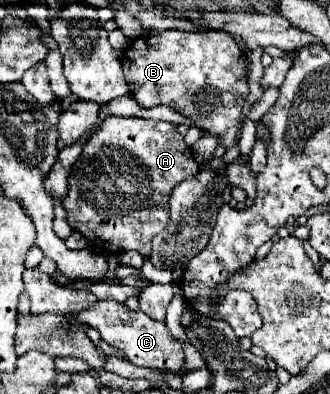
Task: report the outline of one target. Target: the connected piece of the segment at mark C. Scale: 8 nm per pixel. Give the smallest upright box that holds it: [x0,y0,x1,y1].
[74,300,186,372]

